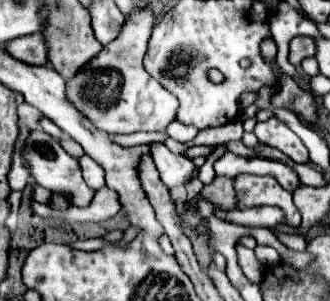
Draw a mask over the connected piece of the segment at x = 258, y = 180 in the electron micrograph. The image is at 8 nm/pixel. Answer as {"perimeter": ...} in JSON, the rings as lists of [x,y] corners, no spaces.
{"perimeter":[[[236,176],[236,190],[240,190],[240,208],[252,206],[280,206],[286,212],[288,226],[300,226],[300,212],[286,192],[272,176]]]}

